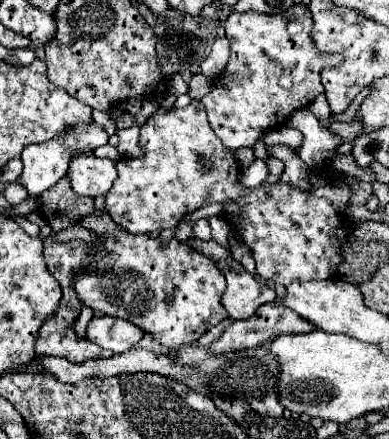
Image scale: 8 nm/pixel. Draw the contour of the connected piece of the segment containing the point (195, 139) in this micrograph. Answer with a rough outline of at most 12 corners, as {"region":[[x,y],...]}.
{"region":[[202,101],[154,113],[106,195],[128,233],[220,203],[256,271],[332,279],[352,225],[290,183],[240,183]]}

